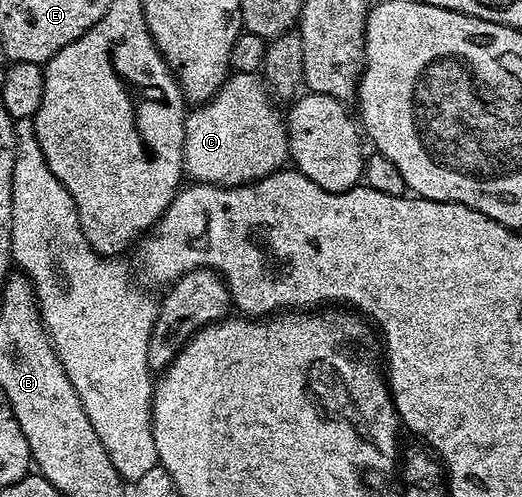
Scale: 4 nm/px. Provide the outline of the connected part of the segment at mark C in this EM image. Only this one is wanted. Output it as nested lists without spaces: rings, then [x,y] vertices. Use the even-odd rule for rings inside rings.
[[[233,73],[225,78],[210,101],[187,111],[184,120],[185,175],[196,184],[243,186],[281,169],[290,158],[288,132],[285,119],[276,111],[275,104],[268,87],[255,73]]]

